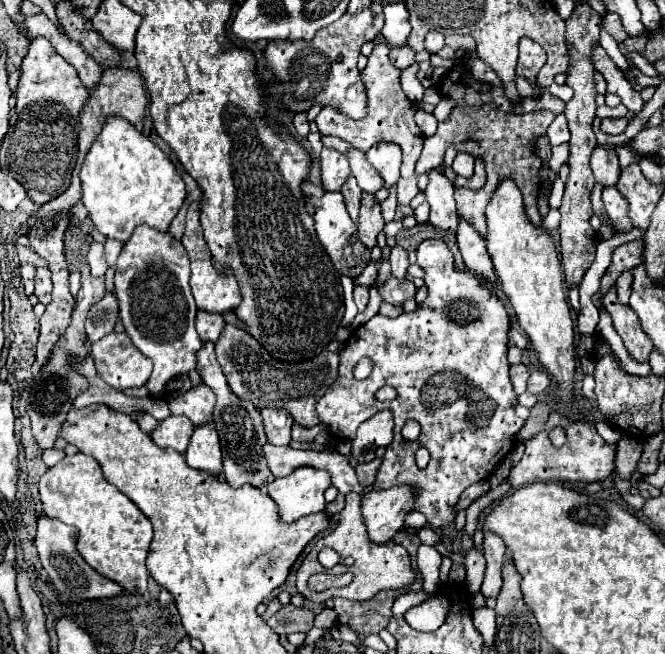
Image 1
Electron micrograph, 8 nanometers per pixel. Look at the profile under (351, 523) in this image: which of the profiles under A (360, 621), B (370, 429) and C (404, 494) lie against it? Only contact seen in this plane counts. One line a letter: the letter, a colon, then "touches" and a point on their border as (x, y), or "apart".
A: touches (377, 594)
B: apart
C: touches (366, 525)

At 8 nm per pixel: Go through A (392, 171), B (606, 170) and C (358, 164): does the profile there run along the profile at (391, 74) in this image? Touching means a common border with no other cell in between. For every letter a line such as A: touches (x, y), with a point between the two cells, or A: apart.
A: touches (397, 145)
B: apart
C: touches (345, 141)

